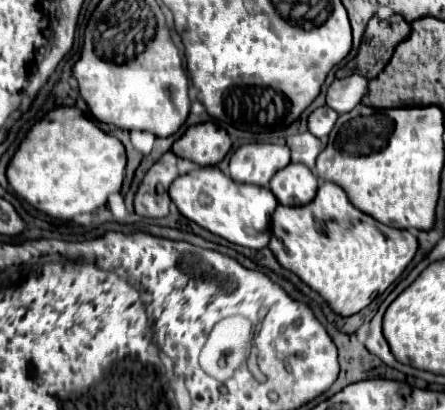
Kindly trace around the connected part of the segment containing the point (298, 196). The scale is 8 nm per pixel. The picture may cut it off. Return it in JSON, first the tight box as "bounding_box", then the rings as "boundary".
{"bounding_box":[269,163,317,205],"boundary":[[[289,163],[283,171],[277,171],[269,183],[269,189],[281,205],[305,205],[317,193],[317,177],[309,167]]]}

